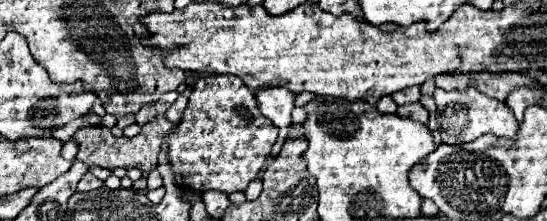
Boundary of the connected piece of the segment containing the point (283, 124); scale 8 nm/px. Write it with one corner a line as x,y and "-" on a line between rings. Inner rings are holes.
265,88
257,92
257,104
263,116
267,116
279,128
277,142
273,145
271,156
277,156
289,136
291,110
295,108
295,94
287,88

